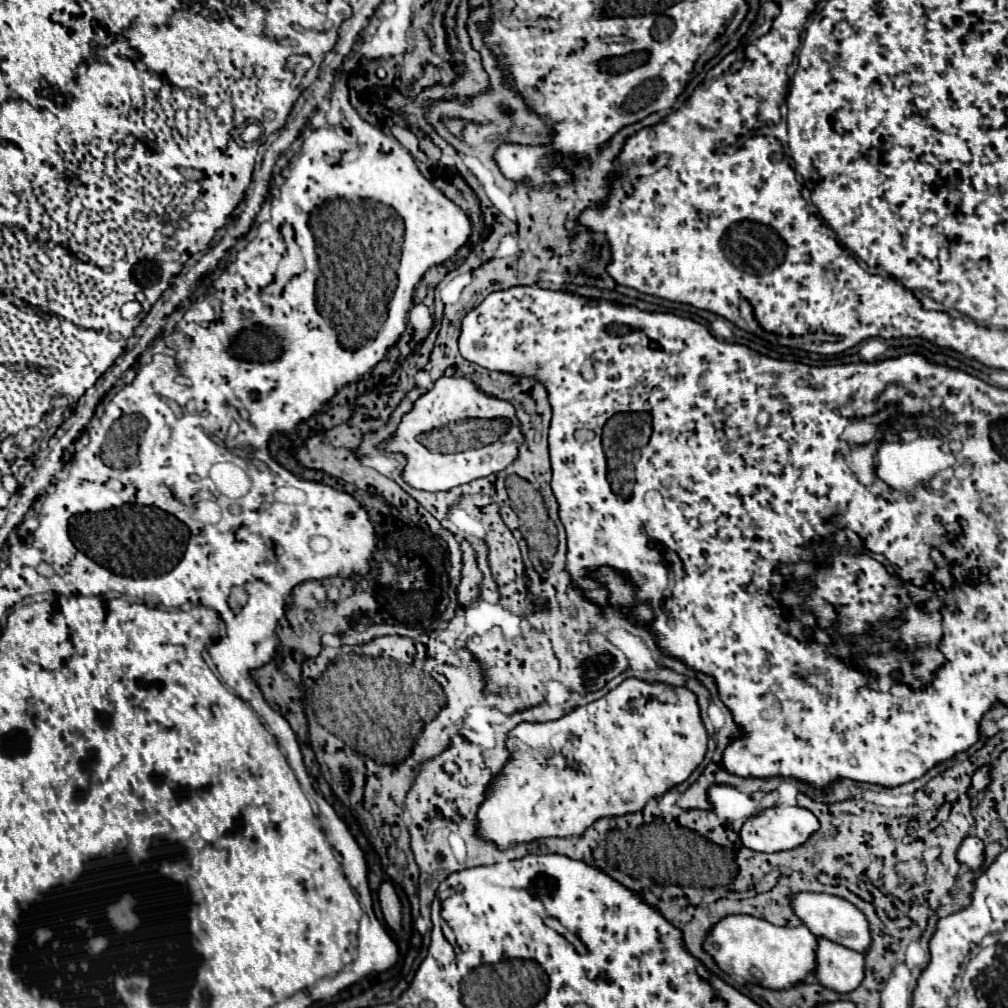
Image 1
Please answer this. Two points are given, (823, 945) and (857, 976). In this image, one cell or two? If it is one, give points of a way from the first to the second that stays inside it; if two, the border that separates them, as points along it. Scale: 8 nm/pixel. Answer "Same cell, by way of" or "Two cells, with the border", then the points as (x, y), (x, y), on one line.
Same cell, by way of (838, 960)

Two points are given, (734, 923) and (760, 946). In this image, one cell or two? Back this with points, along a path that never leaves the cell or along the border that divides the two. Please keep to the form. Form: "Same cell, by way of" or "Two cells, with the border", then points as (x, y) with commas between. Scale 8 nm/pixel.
Same cell, by way of (745, 939)

